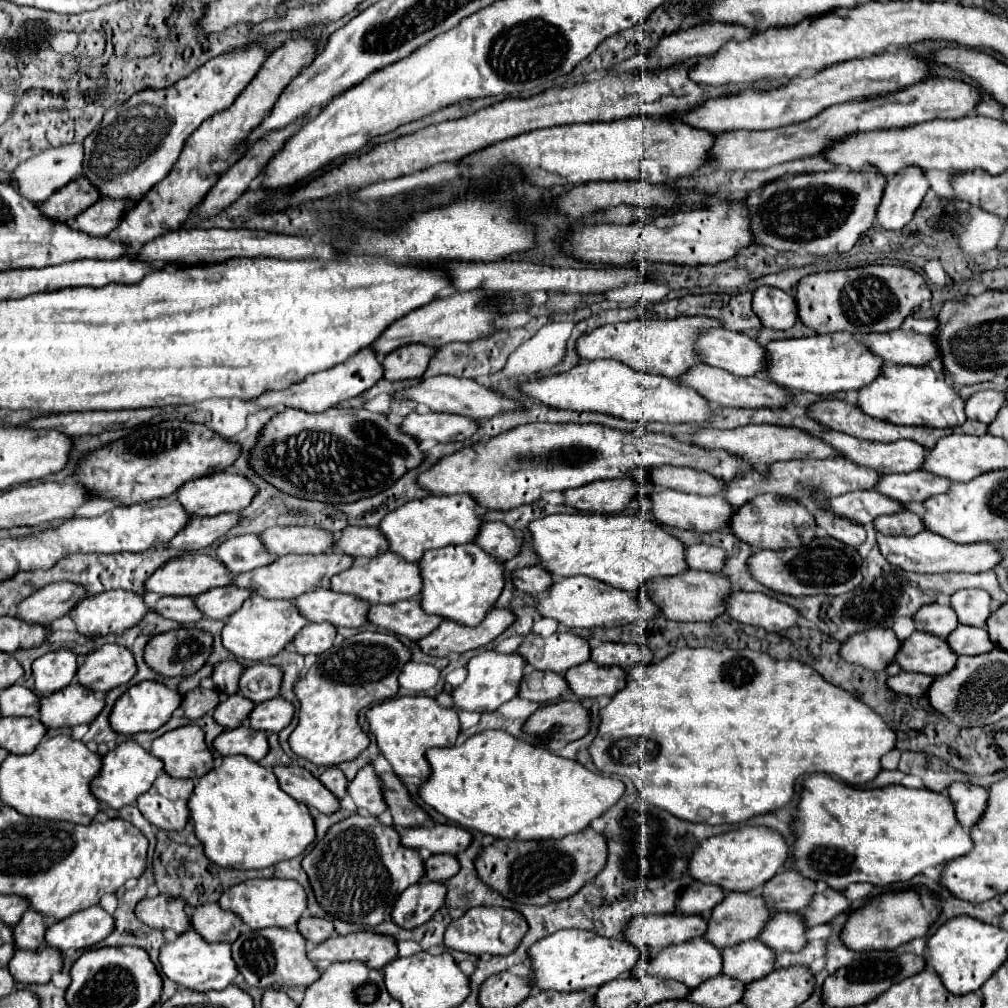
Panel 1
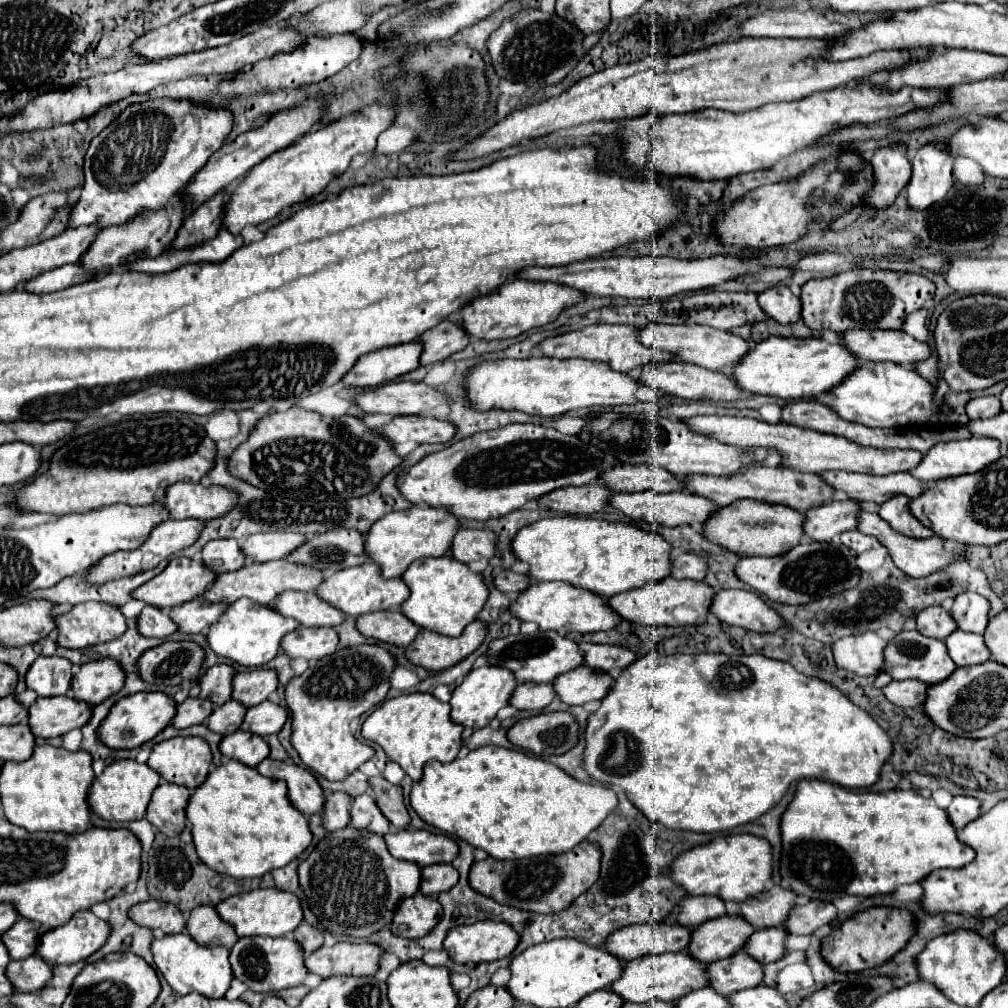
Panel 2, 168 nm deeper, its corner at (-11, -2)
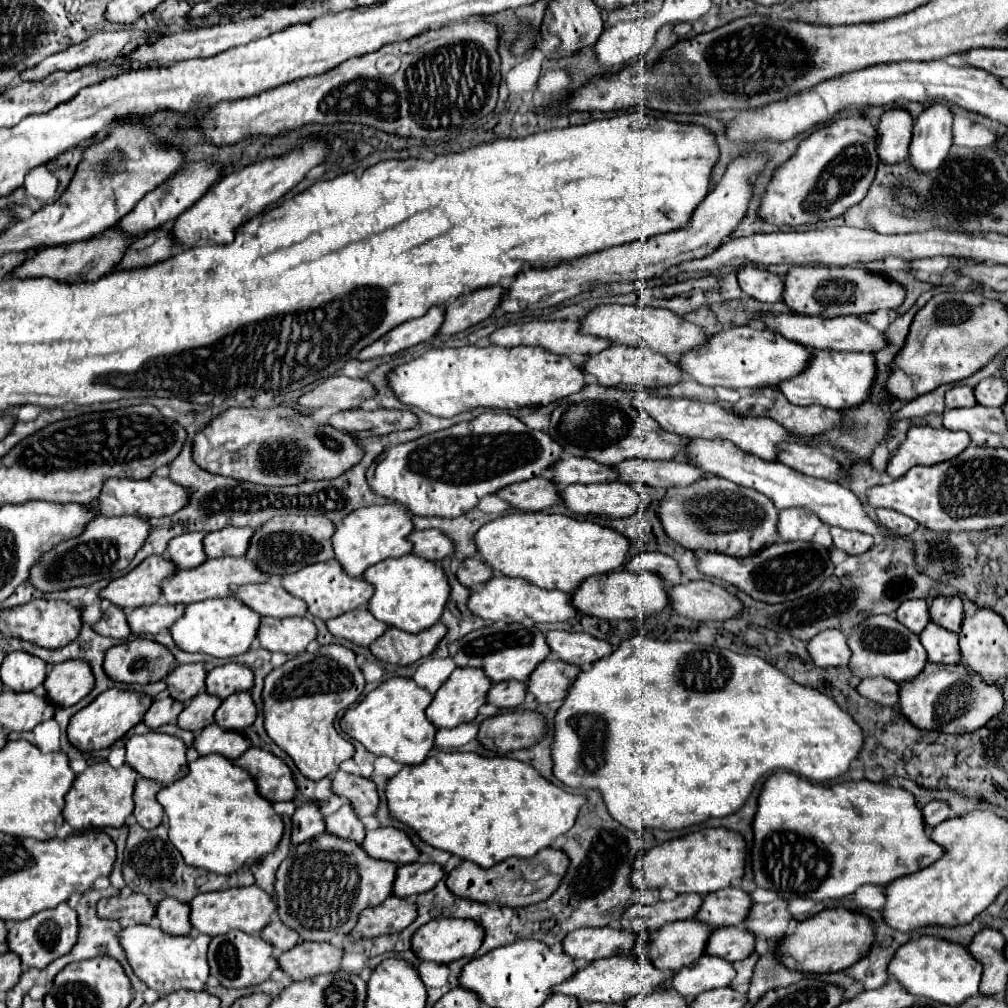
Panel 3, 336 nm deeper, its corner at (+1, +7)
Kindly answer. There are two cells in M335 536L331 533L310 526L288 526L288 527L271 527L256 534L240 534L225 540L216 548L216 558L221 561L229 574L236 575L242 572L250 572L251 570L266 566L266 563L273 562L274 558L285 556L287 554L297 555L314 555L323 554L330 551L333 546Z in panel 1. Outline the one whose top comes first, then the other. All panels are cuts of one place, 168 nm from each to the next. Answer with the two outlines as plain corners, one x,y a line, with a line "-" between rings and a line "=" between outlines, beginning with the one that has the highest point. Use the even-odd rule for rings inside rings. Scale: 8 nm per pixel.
288,526
265,529
259,539
266,553
276,558
287,554
323,554
332,549
335,536
316,527
=
252,533
229,538
216,549
217,560
221,561
232,575
266,566
266,563
273,562
275,558
266,553
259,535

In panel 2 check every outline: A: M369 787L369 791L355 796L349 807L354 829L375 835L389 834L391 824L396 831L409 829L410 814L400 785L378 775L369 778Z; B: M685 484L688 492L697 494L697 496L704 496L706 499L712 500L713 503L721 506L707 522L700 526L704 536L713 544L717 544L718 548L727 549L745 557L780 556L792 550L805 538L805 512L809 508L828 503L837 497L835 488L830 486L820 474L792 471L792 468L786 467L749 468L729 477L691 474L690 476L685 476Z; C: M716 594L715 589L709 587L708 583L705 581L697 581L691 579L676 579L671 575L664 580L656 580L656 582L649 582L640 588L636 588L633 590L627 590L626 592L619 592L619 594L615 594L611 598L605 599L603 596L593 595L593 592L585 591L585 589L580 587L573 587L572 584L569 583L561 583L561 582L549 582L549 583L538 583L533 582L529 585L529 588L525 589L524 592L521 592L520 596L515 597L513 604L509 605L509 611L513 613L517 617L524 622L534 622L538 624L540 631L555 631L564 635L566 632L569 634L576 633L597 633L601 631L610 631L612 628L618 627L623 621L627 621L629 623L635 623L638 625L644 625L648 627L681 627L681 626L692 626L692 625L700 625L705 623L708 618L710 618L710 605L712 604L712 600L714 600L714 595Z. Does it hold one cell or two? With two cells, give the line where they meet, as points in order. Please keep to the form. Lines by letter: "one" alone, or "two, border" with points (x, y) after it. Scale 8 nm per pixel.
A: two, border (370, 790), (376, 806), (391, 823)
B: two, border (721, 507), (736, 499), (747, 498), (783, 503), (804, 513)
C: two, border (607, 599), (607, 604), (623, 620)

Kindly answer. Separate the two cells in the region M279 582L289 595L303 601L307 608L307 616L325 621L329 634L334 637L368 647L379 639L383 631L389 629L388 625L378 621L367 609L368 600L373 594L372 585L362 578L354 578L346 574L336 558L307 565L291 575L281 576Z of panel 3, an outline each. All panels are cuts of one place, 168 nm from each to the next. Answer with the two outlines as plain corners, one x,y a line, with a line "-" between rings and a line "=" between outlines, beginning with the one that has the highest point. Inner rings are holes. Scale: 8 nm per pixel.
336,558
307,565
291,575
281,576
279,582
289,595
303,601
307,608
307,616
312,619
319,618
325,622
327,619
354,611
358,607
367,606
373,594
372,585
362,578
354,578
346,574
=
367,606
327,619
326,627
329,634
334,637
351,641
362,647
368,647
373,641
379,639
383,631
389,629
388,625
378,621
369,613

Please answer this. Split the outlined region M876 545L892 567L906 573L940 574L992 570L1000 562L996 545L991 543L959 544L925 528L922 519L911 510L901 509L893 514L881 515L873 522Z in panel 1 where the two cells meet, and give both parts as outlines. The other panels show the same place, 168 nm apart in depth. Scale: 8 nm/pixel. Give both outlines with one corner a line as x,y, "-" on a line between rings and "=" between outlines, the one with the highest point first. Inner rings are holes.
901,509
893,514
881,515
873,522
874,530
888,536
916,536
926,530
922,519
911,510
=
926,529
916,536
888,536
876,531
876,545
892,567
906,573
940,574
992,570
1000,562
996,545
991,543
959,544

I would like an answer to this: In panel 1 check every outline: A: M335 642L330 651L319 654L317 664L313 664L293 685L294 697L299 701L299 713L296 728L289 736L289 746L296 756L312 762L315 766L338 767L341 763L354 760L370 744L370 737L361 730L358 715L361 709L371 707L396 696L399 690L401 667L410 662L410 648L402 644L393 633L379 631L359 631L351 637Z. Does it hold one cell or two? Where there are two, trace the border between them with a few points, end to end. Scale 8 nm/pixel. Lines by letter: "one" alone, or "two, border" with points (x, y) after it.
A: one

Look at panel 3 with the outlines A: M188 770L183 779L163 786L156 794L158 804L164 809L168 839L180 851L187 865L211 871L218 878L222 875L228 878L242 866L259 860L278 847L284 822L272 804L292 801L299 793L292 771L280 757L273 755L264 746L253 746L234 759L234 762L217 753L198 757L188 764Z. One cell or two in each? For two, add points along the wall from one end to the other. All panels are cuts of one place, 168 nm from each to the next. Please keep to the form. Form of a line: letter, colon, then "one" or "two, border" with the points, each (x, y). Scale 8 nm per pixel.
A: two, border (233, 763), (243, 768), (255, 783), (257, 792), (263, 798), (273, 803)

